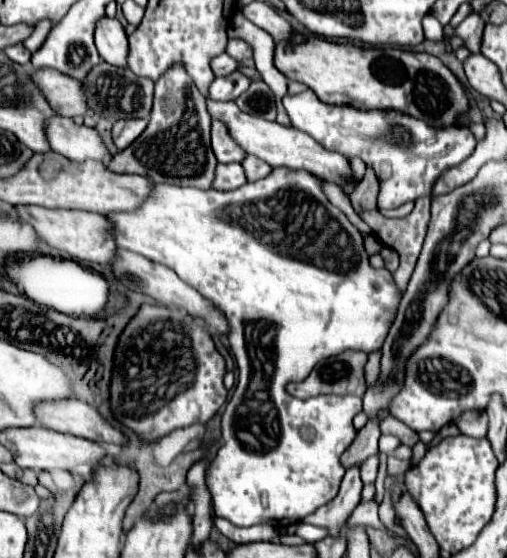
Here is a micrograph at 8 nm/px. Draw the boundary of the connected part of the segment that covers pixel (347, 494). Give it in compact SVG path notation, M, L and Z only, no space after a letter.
M358 467L356 469L348 469L344 479L342 479L340 493L336 495L336 499L330 501L328 505L320 507L316 513L308 515L304 521L290 524L286 528L286 532L288 534L295 534L300 523L307 523L318 525L318 527L326 527L330 531L330 535L342 533L344 521L354 511L354 507L360 503L360 493L362 493L360 471L358 471Z

